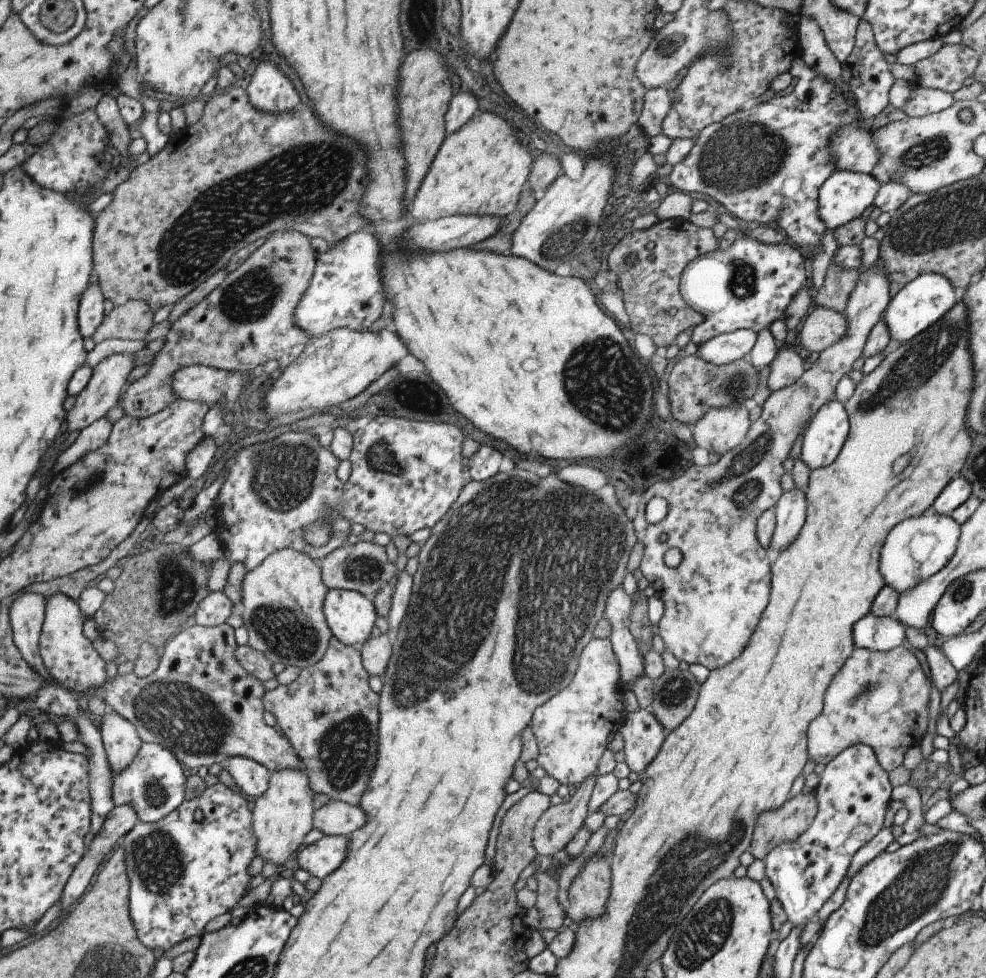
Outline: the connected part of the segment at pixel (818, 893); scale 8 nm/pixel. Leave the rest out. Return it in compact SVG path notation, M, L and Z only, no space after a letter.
M867 745L850 746L824 766L818 785L813 791L818 807L811 824L792 843L773 847L762 860L765 867L764 876L774 888L775 896L786 914L786 920L792 926L801 925L803 928L807 922L815 920L817 910L843 880L853 854L882 829L887 805L891 801L891 788L887 773L879 766L873 750Z

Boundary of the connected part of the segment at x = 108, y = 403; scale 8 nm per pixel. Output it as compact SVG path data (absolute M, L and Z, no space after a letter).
M114 354L99 361L97 365L92 368L88 384L85 385L85 388L81 390L81 392L76 394L75 403L68 412L65 434L69 434L72 430L81 430L89 426L89 424L107 414L110 408L116 406L117 397L119 396L119 392L121 392L121 388L123 388L125 378L127 378L128 372L134 368L132 367L133 358L133 354Z

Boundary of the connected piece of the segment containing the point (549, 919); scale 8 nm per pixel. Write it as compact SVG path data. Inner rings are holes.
M545 872L532 874L537 881L535 908L539 912L539 928L557 930L566 924L565 909L557 901L557 881L549 878Z

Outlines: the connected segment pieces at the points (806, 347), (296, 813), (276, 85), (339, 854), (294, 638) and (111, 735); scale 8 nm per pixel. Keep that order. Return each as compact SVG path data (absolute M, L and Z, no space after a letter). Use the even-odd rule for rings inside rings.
M823 307L813 308L797 333L797 349L802 354L820 353L841 338L845 332L845 325L843 313Z
M277 767L269 771L269 780L265 792L258 796L253 804L252 831L256 838L255 855L271 860L281 866L295 850L301 846L302 838L312 829L311 799L314 792L308 783L306 773L293 767Z
M257 60L245 92L249 104L262 113L279 114L292 111L299 104L299 94L291 80L269 60Z
M323 835L294 855L297 866L311 877L322 879L345 858L347 839L343 835Z
M286 548L272 552L257 566L246 571L241 581L240 592L240 602L243 604L240 617L248 636L245 648L256 650L271 664L279 663L284 667L297 666L302 669L321 660L332 634L322 611L323 599L328 588L321 580L319 569L317 562L309 558L308 554Z
M105 710L98 731L111 774L123 770L142 743L134 724L115 711Z

